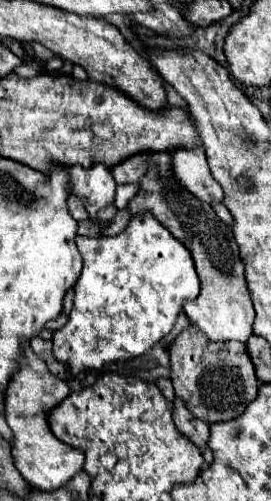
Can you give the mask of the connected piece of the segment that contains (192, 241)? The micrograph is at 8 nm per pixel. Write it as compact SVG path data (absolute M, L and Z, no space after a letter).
M167 152L133 154L113 166L111 172L117 184L139 186L137 194L129 200L131 214L135 216L151 212L191 252L201 280L199 296L193 302L185 302L185 312L191 324L199 326L209 336L209 340L239 340L245 344L251 336L255 310L251 304L251 294L247 290L245 268L239 258L239 248L231 228L213 212L209 204L201 202L179 184L173 174L171 156Z

